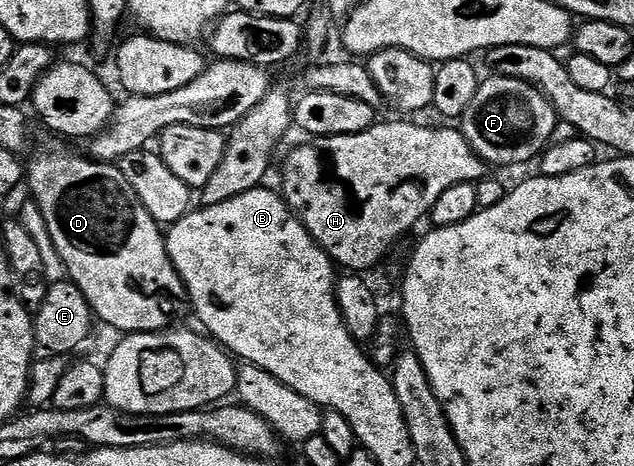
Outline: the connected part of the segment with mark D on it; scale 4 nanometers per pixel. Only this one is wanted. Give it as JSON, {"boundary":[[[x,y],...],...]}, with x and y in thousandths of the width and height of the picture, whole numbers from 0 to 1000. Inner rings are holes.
{"boundary":[[[74,296],[80,300],[68,300],[62,309],[62,320],[55,328],[50,324],[49,352],[39,361],[39,395],[52,418],[54,436],[62,440],[62,448],[71,459],[71,476],[77,483],[77,502],[84,511],[84,528],[90,545],[96,545],[96,562],[103,562],[106,588],[117,609],[128,622],[128,631],[134,631],[134,639],[140,648],[145,672],[151,680],[156,678],[175,704],[183,704],[188,717],[211,717],[215,712],[256,712],[274,697],[289,676],[297,676],[298,646],[295,639],[295,618],[289,609],[289,599],[282,592],[282,584],[273,571],[273,562],[263,543],[263,519],[260,513],[259,491],[235,459],[235,451],[229,451],[229,442],[222,442],[222,425],[216,425],[216,408],[210,408],[210,399],[203,399],[203,382],[197,382],[197,373],[191,373],[191,365],[180,350],[164,348],[159,343],[147,343],[142,333],[117,326],[110,318],[107,303],[99,296]]]}

